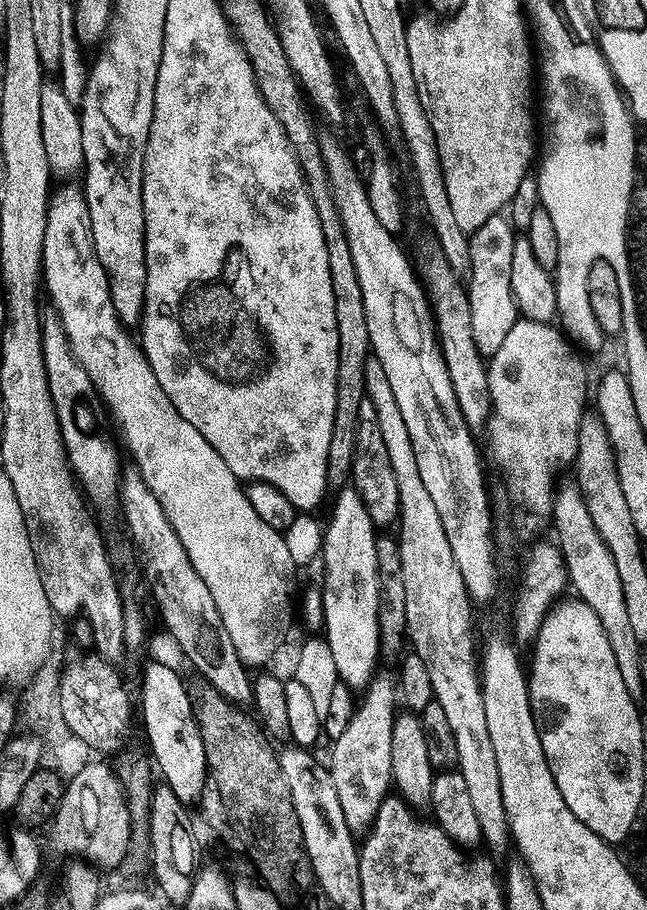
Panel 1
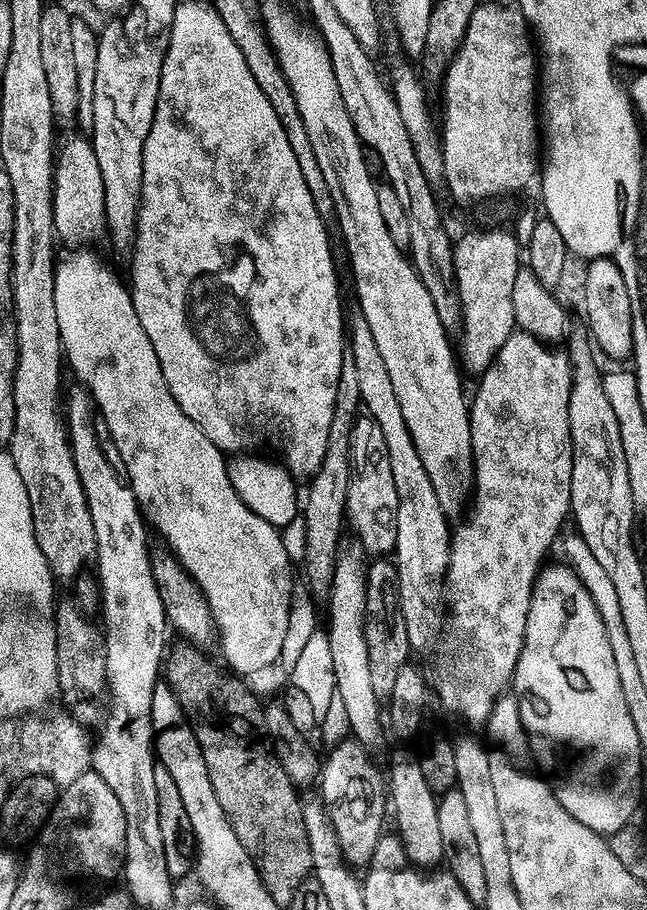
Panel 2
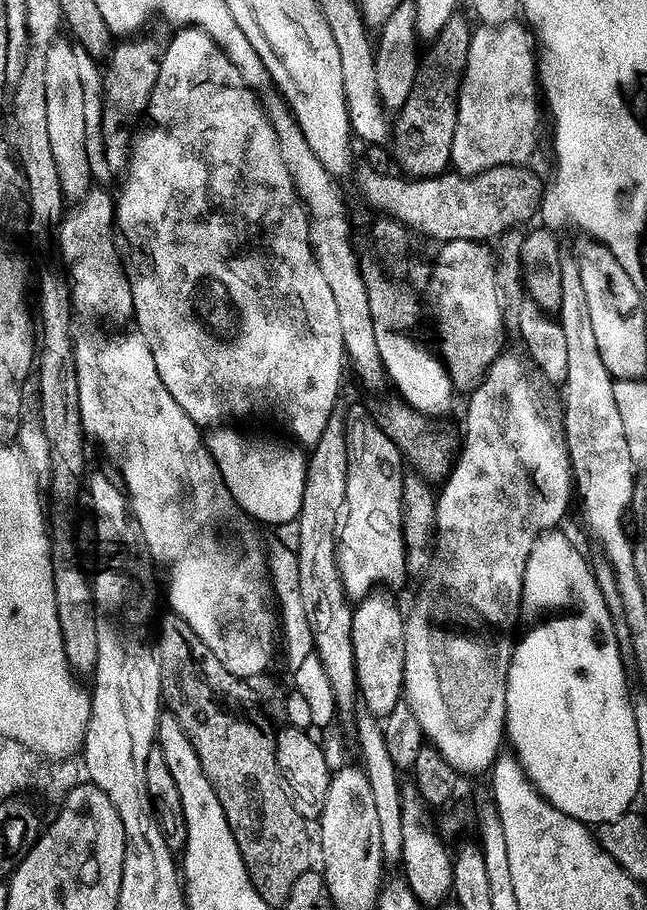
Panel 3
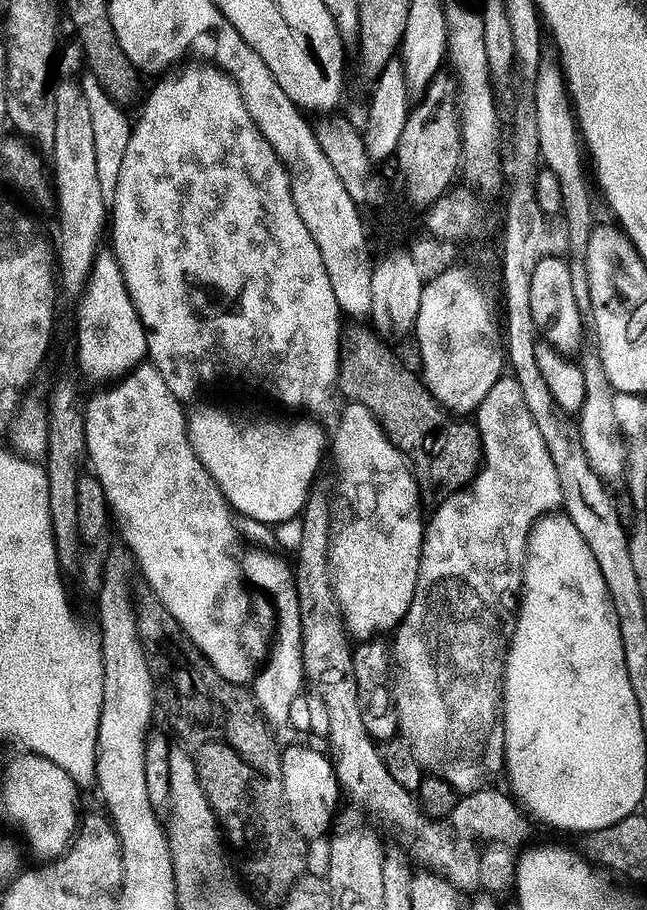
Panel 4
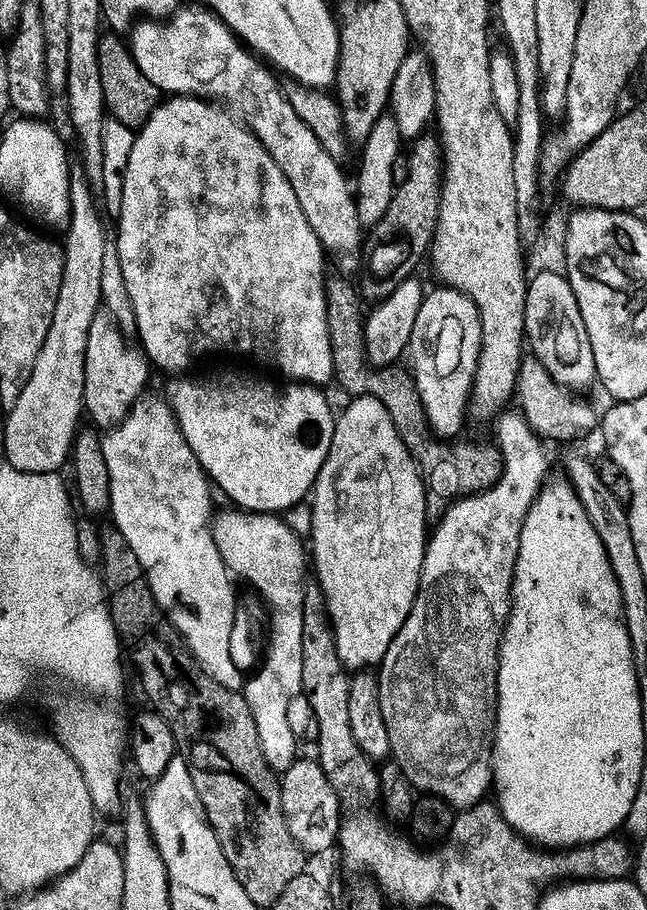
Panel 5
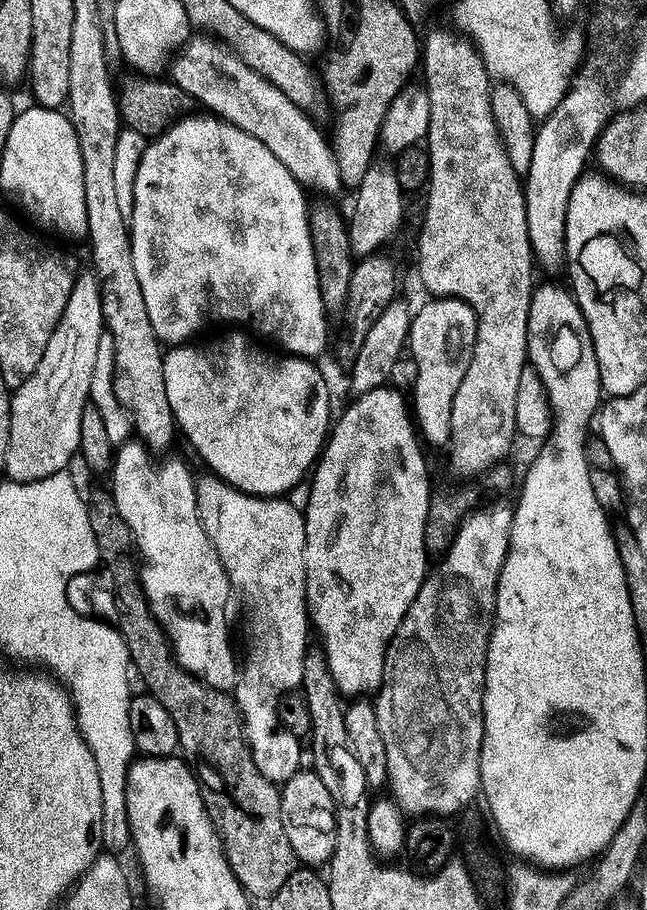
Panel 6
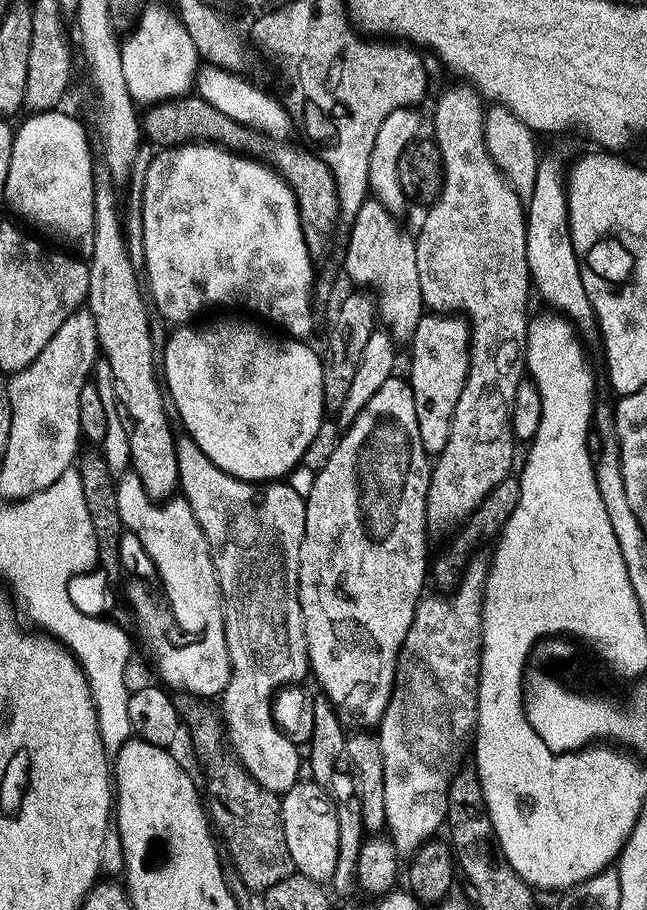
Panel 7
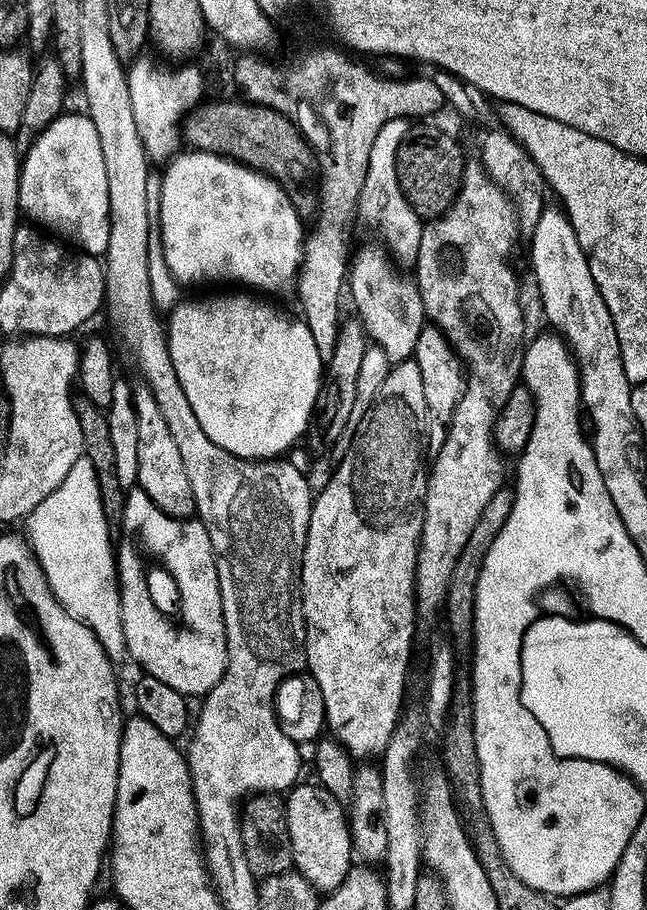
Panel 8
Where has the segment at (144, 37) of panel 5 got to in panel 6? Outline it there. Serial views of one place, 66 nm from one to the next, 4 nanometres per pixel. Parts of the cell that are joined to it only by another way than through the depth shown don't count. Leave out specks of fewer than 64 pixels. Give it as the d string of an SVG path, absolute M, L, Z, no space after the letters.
M208 34L193 35L175 53L171 64L171 83L186 90L197 105L205 104L208 107L205 109L211 115L258 138L258 142L262 142L262 146L266 146L266 150L270 150L270 154L274 154L274 158L278 158L278 162L290 170L300 185L309 189L317 188L320 192L341 191L340 171L333 145L324 141L323 134L316 129L317 121L286 98L266 78L260 77L240 61L220 40Z

